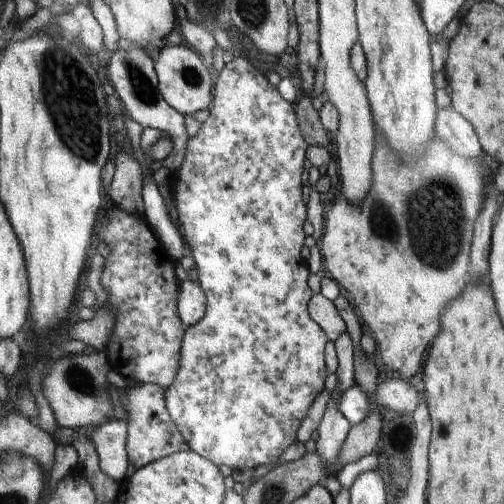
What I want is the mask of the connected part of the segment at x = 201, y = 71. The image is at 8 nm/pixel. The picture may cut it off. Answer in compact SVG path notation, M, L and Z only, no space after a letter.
M172 45L164 46L156 54L155 65L156 74L159 74L159 89L167 102L185 117L192 116L202 108L208 108L212 100L212 80L200 57L186 46Z

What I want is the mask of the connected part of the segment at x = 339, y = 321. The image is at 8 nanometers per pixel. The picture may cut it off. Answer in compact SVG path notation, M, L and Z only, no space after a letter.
M317 293L310 300L310 313L311 317L328 333L329 341L335 342L343 336L346 324L331 299Z

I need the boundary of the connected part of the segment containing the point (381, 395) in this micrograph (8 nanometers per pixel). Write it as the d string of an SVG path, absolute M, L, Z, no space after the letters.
M404 379L386 380L376 388L376 402L381 408L392 408L402 414L413 413L420 406L420 393Z

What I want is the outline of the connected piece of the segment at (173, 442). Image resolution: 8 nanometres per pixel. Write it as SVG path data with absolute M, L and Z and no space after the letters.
M143 383L129 389L127 398L130 402L130 422L126 439L126 454L128 454L128 462L137 469L180 451L184 438L180 434L179 427L176 426L175 419L171 417L170 411L164 404L164 388L154 383Z

